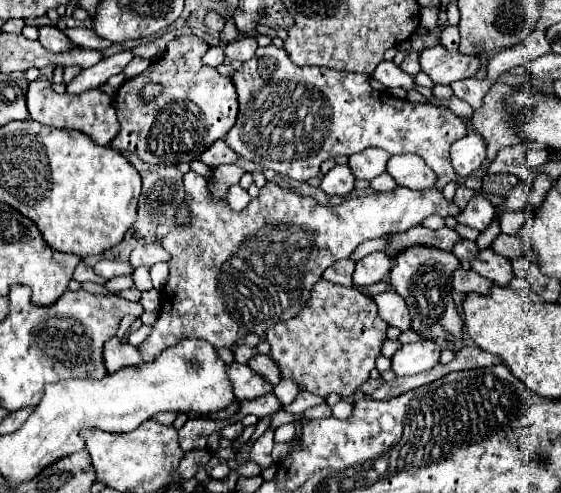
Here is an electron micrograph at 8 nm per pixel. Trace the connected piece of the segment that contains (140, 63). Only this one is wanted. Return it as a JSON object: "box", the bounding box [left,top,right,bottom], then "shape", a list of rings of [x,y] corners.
{"box":[125,56,151,78],"shape":[[[135,56],[135,58],[131,60],[131,64],[125,68],[125,74],[127,74],[129,78],[131,78],[131,76],[137,76],[137,74],[141,74],[149,64],[151,64],[151,60],[145,60],[145,58]]]}

